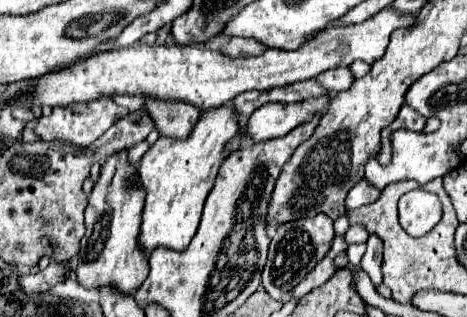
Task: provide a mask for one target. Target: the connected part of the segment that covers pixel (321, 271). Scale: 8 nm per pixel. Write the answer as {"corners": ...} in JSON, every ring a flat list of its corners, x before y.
{"corners":[[328,253,319,261,314,270,307,274,306,277,293,289,293,298,300,299,312,289,323,285,331,276,332,261,328,261]]}

